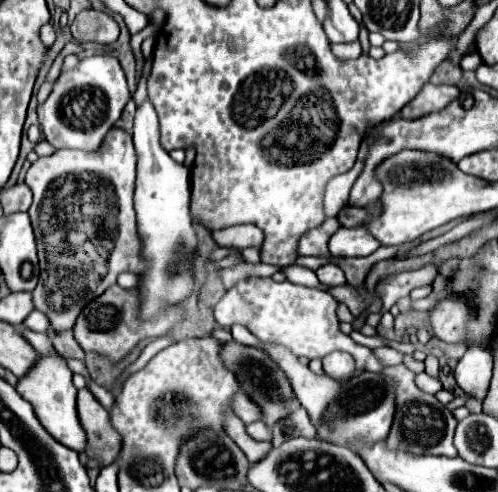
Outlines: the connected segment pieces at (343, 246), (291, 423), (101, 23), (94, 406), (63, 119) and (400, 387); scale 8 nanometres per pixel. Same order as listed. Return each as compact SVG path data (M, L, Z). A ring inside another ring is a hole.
M365 226L339 228L329 240L329 252L333 256L343 256L343 258L369 256L377 248L381 248L381 242Z
M299 408L291 416L287 416L287 420L281 420L281 424L273 428L273 446L281 446L285 440L299 438L299 436L305 436L305 438L315 436L315 426L311 424L303 408Z
M83 10L71 24L71 34L79 42L113 44L119 38L119 26L107 12Z
M87 388L79 390L77 408L79 408L79 420L83 422L87 438L91 440L87 456L99 458L103 466L115 462L115 458L123 448L123 438L115 428L111 428L109 412L97 402L97 398Z
M89 56L79 60L73 70L61 72L45 102L45 114L39 114L39 124L45 138L55 148L95 150L103 142L109 128L119 120L129 98L131 94L119 62L107 56Z
M403 364L395 368L383 368L381 374L391 378L395 384L395 416L389 436L385 440L387 450L403 450L411 454L433 454L433 456L457 456L453 436L459 420L453 416L453 412L445 404L441 404L433 394L423 392L415 384L415 372L407 370Z

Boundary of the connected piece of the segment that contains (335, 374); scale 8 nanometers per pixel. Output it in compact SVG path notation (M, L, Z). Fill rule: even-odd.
M331 352L323 358L323 370L331 378L349 378L355 370L355 362L347 352Z

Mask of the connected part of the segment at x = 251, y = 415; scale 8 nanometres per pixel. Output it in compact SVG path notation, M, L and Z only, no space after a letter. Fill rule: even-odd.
M243 392L233 394L231 408L243 420L243 424L251 424L251 422L259 420L259 408L255 408L255 404L251 404L251 400L247 400L247 396Z

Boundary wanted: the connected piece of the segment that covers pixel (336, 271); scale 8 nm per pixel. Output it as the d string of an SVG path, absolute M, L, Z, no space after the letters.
M327 264L327 266L321 266L317 272L317 278L321 280L321 284L325 286L339 286L339 284L345 284L345 274L339 266L335 264Z

